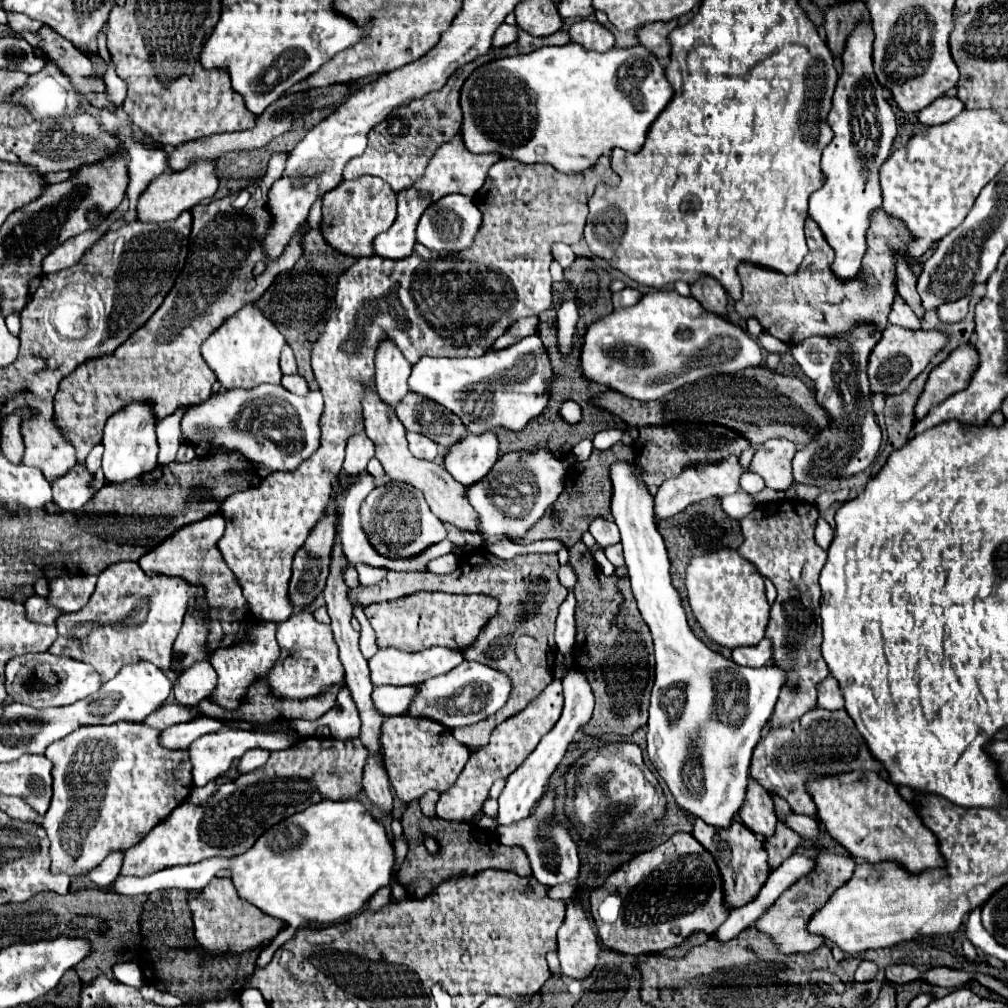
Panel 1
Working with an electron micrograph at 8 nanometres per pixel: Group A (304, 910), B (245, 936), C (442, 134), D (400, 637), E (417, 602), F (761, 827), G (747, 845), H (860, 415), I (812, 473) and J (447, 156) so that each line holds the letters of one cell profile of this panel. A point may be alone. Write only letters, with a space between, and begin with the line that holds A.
A
B
C
D E
F
G
H I
J

